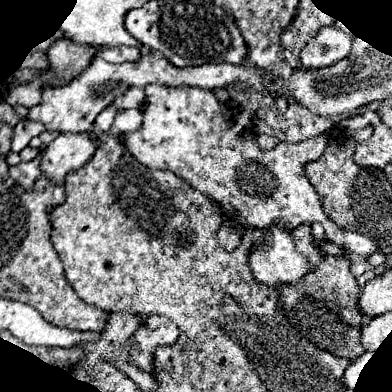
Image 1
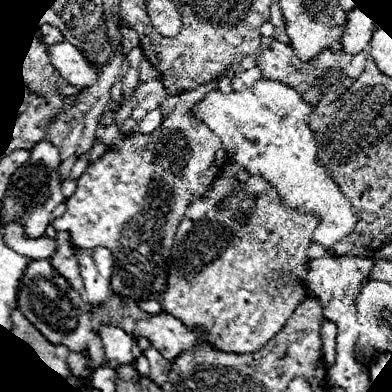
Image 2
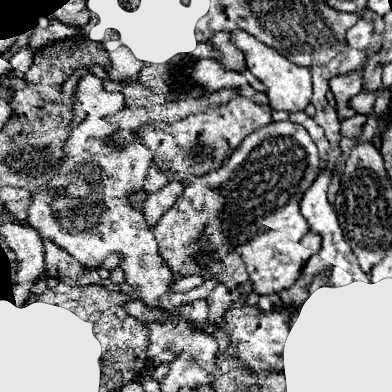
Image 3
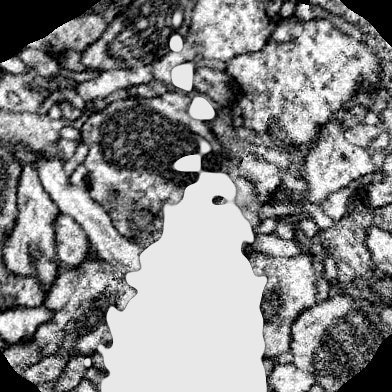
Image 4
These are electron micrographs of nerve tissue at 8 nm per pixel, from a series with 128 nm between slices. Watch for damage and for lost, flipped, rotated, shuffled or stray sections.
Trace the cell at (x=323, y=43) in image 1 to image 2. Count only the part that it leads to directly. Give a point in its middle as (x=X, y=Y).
(x=71, y=63)

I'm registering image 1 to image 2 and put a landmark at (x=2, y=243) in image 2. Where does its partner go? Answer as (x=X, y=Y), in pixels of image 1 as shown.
(x=139, y=4)

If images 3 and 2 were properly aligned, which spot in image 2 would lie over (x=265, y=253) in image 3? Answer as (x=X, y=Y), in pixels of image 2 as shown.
(x=116, y=191)

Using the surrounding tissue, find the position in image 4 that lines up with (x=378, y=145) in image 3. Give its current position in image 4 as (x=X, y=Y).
(x=66, y=55)

